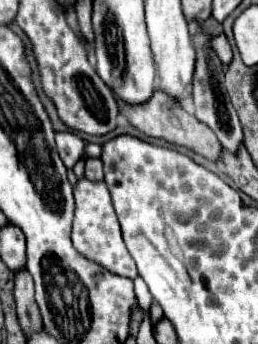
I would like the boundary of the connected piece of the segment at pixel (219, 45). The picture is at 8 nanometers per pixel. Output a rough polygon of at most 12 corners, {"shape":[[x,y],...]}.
{"shape":[[224,33],[212,39],[212,47],[228,65],[232,59],[230,43]]}

